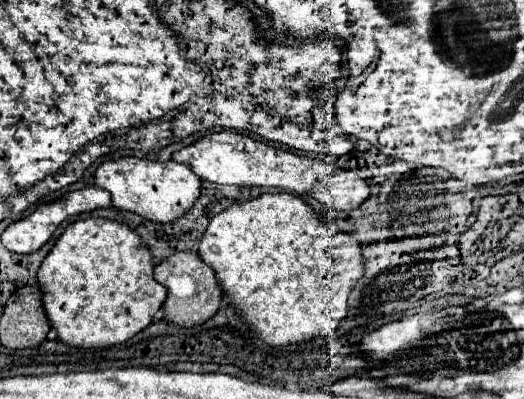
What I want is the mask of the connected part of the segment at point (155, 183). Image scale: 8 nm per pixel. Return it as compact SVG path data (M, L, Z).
M122 157L104 161L94 173L96 185L112 195L112 205L136 213L154 223L172 223L182 217L200 197L202 181L186 167L174 161L150 161L138 157Z

